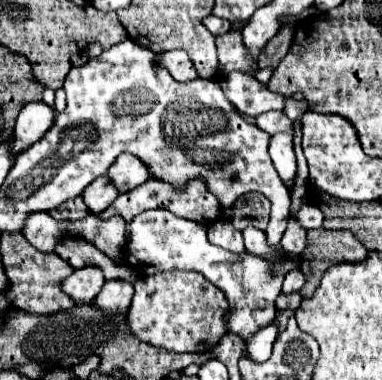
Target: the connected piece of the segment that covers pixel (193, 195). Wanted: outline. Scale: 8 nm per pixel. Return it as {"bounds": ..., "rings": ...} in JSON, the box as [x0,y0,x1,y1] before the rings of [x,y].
{"bounds":[98,177,222,239],"rings":[[[150,177],[146,183],[142,183],[140,187],[128,191],[128,193],[122,193],[116,197],[116,201],[106,209],[102,211],[98,217],[100,219],[110,219],[110,217],[122,217],[126,221],[126,239],[130,237],[130,229],[128,229],[128,223],[148,211],[148,209],[166,209],[166,211],[172,211],[176,217],[182,217],[182,219],[188,219],[188,221],[194,221],[194,223],[202,223],[202,225],[210,225],[214,221],[218,221],[222,217],[222,205],[220,201],[216,199],[216,195],[212,191],[208,191],[208,185],[204,179],[196,177],[196,179],[190,179],[182,191],[174,189],[170,183],[162,181],[162,179],[154,179]]]}

